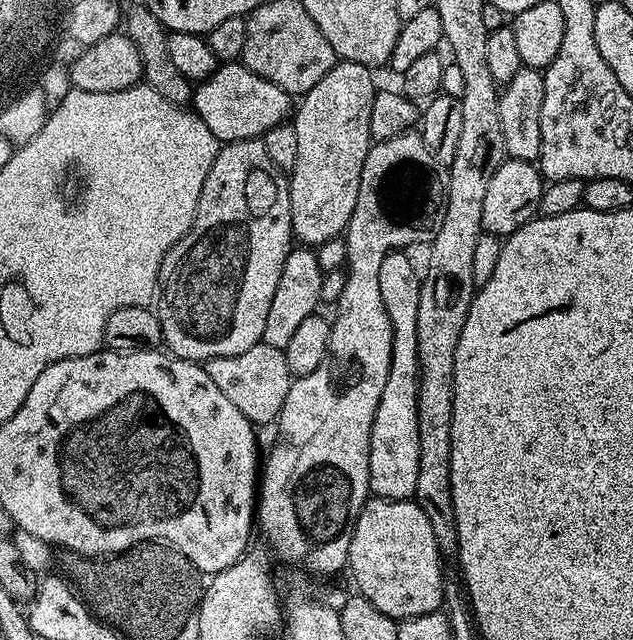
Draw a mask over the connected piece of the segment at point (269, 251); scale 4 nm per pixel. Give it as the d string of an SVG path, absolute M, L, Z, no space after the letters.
M261 138L227 142L218 149L215 160L211 164L211 172L207 172L207 180L203 180L203 188L199 192L199 204L197 205L197 215L193 221L193 226L166 252L161 265L161 289L155 309L157 318L161 322L161 337L164 345L173 357L204 364L219 356L239 356L239 352L247 352L247 348L251 348L256 342L261 341L263 324L267 324L267 312L271 308L271 296L275 296L275 287L279 284L283 264L295 242L289 181L286 171L280 170L271 160L271 156L267 154L267 148Z

